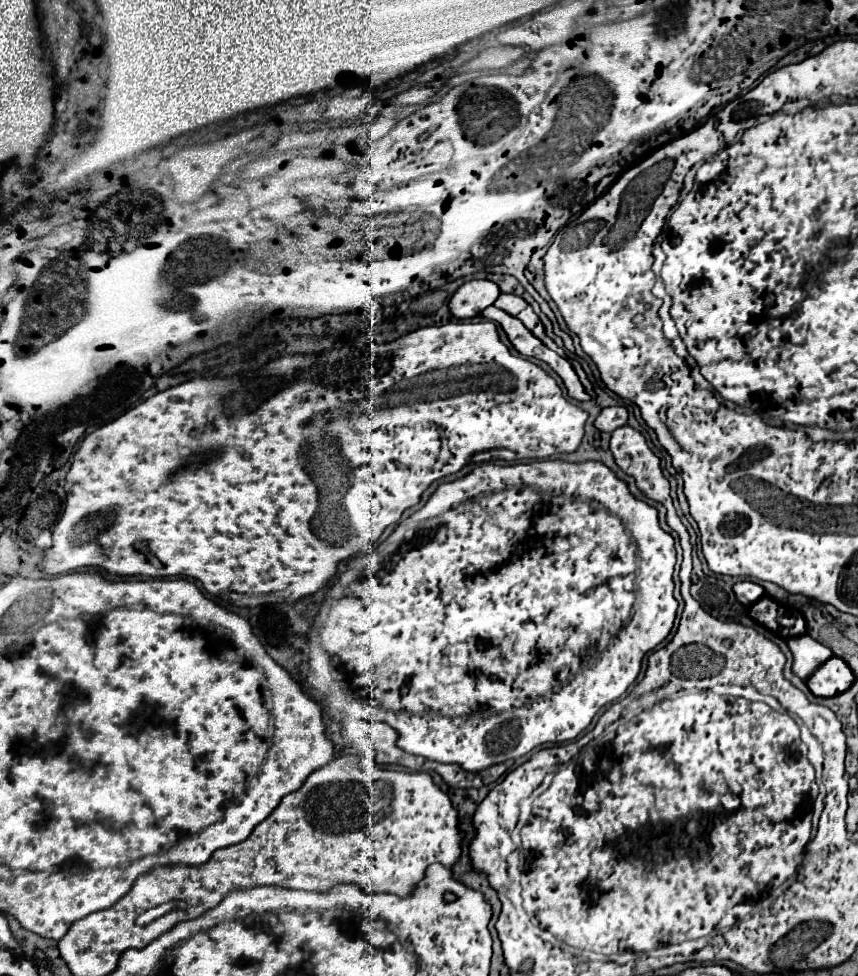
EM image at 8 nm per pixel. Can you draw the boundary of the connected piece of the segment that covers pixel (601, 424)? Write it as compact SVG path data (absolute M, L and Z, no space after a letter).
M623 406L603 408L595 420L595 428L601 432L613 432L619 426L627 424L627 410Z

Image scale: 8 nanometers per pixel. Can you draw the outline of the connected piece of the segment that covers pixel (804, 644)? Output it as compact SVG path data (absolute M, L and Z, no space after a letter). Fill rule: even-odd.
M799 636L793 640L787 640L791 652L793 652L793 672L801 678L807 680L813 676L813 672L829 658L833 658L833 652L813 640L811 636Z

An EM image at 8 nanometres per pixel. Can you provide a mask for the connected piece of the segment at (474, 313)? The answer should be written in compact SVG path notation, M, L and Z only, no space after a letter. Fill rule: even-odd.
M489 280L465 282L449 300L449 310L455 318L469 320L477 318L487 306L491 306L499 296L499 286Z

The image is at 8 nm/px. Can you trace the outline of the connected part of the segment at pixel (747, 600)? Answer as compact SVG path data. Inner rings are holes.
M737 582L735 586L733 586L733 592L735 592L735 596L737 596L737 600L741 602L741 604L745 604L745 606L753 606L753 602L757 602L763 594L765 594L765 590L759 586L759 584L755 584L755 582Z

